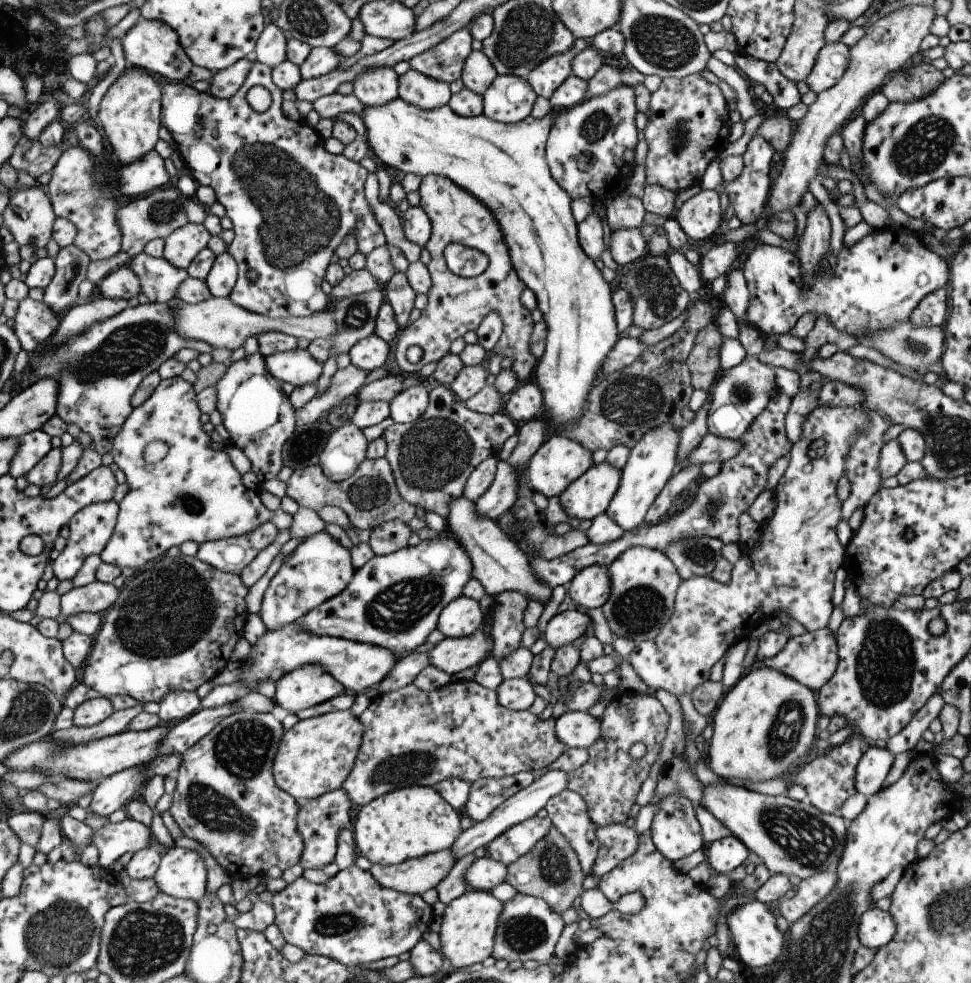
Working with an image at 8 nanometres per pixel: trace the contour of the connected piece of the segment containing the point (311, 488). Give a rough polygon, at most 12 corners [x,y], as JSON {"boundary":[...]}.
{"boundary":[[363,460],[331,482],[313,465],[293,471],[286,496],[315,512],[341,509],[369,530],[407,524],[387,460]]}

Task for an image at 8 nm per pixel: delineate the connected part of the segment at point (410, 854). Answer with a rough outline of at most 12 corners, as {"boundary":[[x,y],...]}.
{"boundary":[[433,787],[377,796],[352,840],[371,865],[450,848],[461,813]]}

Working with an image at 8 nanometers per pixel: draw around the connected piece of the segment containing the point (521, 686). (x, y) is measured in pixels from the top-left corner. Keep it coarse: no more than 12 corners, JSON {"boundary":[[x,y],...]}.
{"boundary":[[527,678],[503,679],[494,694],[512,712],[536,697]]}

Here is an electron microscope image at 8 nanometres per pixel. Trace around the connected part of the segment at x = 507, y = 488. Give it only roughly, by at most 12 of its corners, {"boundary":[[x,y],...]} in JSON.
{"boundary":[[498,461],[487,491],[474,503],[496,520],[515,502],[517,474]]}

